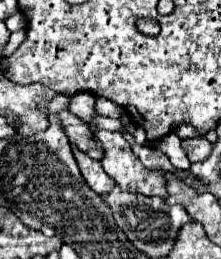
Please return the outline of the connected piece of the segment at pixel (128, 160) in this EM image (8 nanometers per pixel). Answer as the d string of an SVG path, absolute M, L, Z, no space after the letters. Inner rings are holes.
M96 130L94 134L106 150L102 158L102 166L106 174L120 186L120 190L166 198L166 172L164 170L144 168L120 132Z

